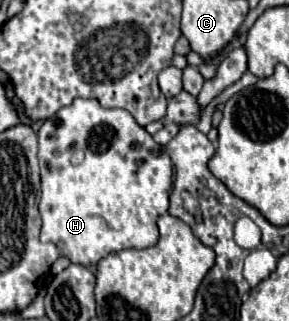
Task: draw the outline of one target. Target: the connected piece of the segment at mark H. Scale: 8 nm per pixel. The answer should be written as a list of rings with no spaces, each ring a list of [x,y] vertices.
[[[75,99],[69,107],[63,107],[53,117],[45,119],[37,135],[39,135],[39,165],[41,165],[39,213],[41,213],[41,219],[43,219],[43,229],[41,229],[41,241],[43,243],[49,243],[49,241],[55,243],[71,263],[85,265],[85,267],[97,265],[111,251],[145,249],[145,247],[151,247],[151,245],[157,243],[157,239],[159,239],[157,219],[163,213],[167,213],[167,209],[169,209],[169,193],[171,193],[171,185],[173,185],[173,163],[171,163],[165,147],[155,143],[153,137],[141,125],[137,125],[137,121],[133,119],[133,115],[129,111],[125,111],[125,109],[105,109],[105,107],[99,105],[97,99]]]

